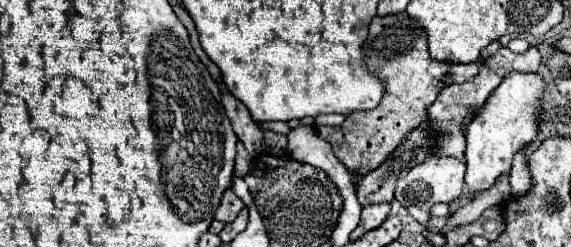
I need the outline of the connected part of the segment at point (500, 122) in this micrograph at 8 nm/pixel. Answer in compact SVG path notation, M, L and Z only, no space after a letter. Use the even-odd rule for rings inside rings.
M509 71L507 77L499 83L497 89L491 91L491 97L485 101L483 107L477 109L473 121L469 123L465 137L467 137L467 175L465 183L469 191L475 195L493 185L493 181L511 169L513 155L529 145L537 137L539 117L543 113L547 81L537 73L523 73L523 71Z

